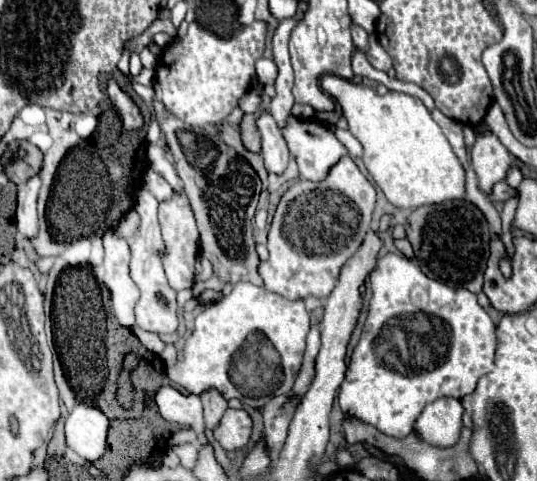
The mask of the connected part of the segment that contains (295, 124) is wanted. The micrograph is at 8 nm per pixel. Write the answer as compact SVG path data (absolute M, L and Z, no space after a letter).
M289 117L287 125L281 129L291 157L295 159L297 167L299 167L299 177L301 179L309 179L309 181L321 181L325 177L325 173L329 171L329 167L333 167L343 155L347 155L347 147L335 137L335 131L329 125L319 125L315 119L297 119L297 117Z

